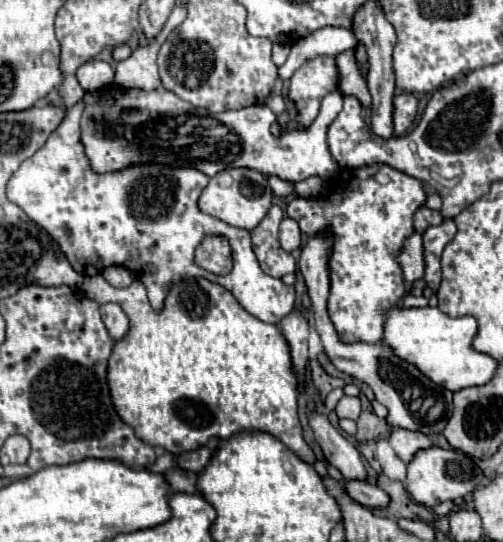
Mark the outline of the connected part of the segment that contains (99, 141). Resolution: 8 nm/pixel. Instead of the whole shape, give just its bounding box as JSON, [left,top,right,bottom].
[81,85,343,183]

